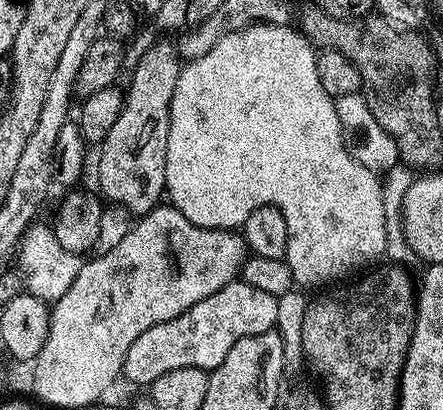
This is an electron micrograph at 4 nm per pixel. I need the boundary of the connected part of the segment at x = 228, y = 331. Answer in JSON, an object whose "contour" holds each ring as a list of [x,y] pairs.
{"contour":[[[243,280],[231,282],[226,288],[218,288],[214,296],[206,296],[206,300],[198,300],[198,304],[186,308],[182,316],[174,316],[174,320],[154,324],[154,328],[142,332],[142,336],[130,344],[130,352],[126,352],[123,377],[128,377],[136,386],[148,388],[158,376],[166,376],[166,372],[174,372],[174,368],[214,371],[238,340],[276,329],[277,320],[277,298],[270,296],[270,292],[250,288]]]}

